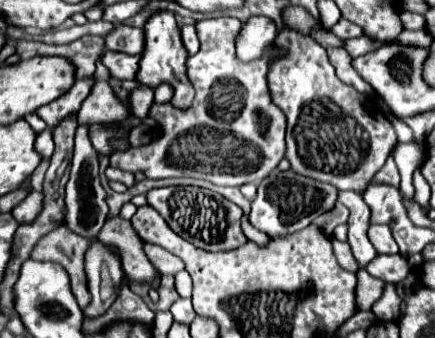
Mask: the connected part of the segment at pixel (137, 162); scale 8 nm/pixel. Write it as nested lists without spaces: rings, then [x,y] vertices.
[[[207,18],[197,22],[195,28],[201,40],[201,48],[187,60],[189,80],[193,82],[197,92],[193,108],[179,110],[171,104],[153,104],[149,116],[159,122],[159,136],[149,146],[115,152],[111,156],[111,166],[133,174],[145,172],[147,178],[191,176],[209,180],[219,186],[243,186],[249,182],[261,182],[277,168],[277,164],[285,156],[285,116],[277,106],[273,106],[267,88],[267,70],[273,56],[277,56],[277,48],[273,46],[263,58],[245,64],[235,58],[235,36],[241,30],[241,22],[237,18]]]

